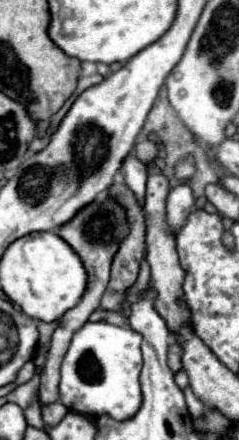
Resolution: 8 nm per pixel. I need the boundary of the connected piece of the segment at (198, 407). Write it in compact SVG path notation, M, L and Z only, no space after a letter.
M185 387L185 399L187 399L187 407L189 407L189 413L193 419L201 419L203 413L205 413L205 407L203 403L193 395L193 391L189 387Z

